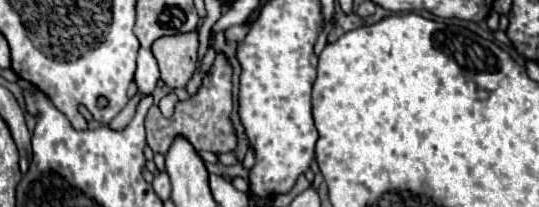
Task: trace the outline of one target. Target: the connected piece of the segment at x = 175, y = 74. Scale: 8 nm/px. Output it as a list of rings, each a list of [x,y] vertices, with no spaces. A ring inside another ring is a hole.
[[[198,33],[160,37],[152,43],[152,53],[160,67],[160,77],[170,89],[186,87],[198,61]]]

